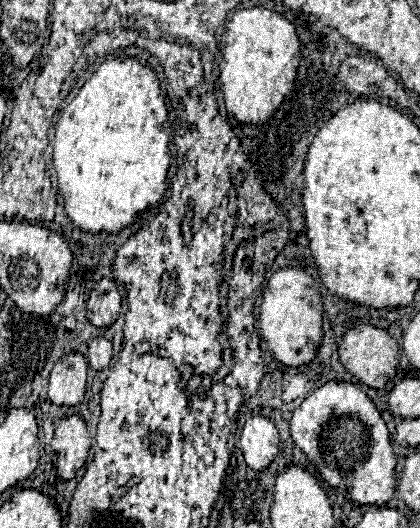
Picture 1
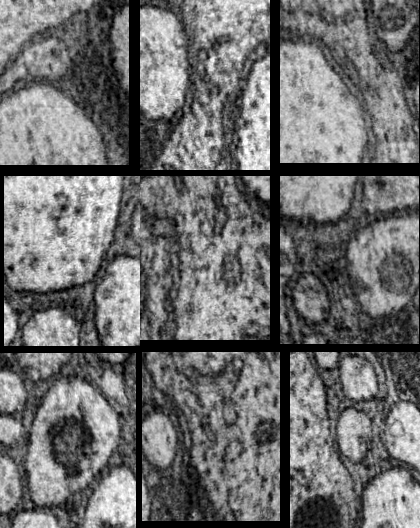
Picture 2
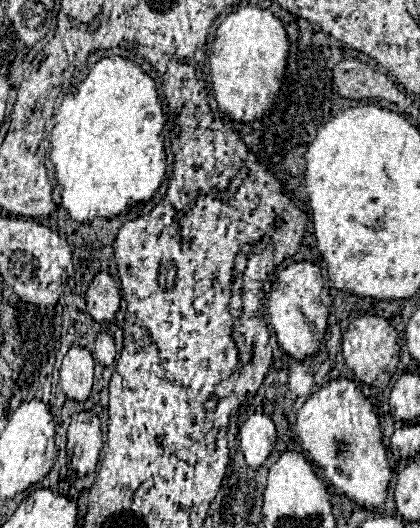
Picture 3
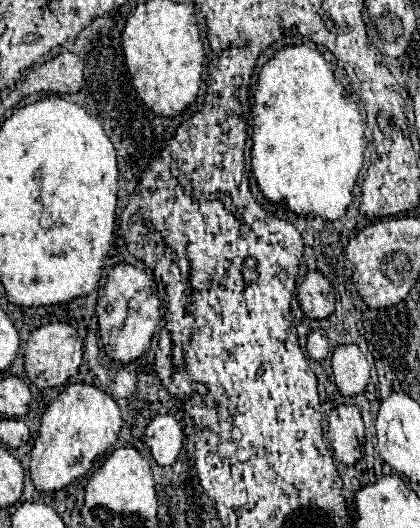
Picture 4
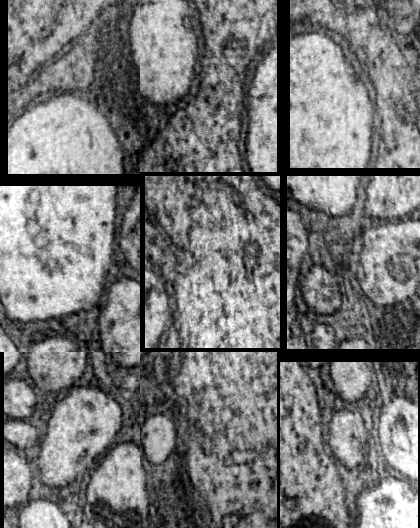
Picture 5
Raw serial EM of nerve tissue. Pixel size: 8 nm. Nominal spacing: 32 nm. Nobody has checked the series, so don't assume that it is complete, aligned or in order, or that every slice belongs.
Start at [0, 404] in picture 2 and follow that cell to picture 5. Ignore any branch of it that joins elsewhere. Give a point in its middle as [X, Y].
[16, 398]

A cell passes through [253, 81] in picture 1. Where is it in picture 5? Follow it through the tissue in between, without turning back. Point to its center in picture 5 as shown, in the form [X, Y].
[157, 47]

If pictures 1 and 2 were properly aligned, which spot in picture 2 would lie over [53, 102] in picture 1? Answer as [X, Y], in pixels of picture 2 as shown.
[365, 89]

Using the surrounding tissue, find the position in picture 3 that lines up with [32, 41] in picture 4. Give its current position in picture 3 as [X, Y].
[385, 46]

